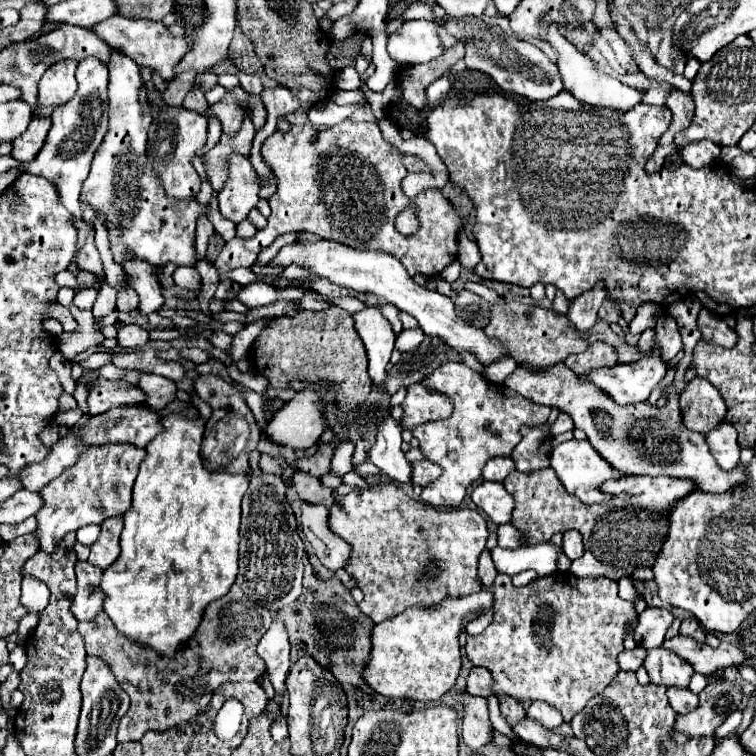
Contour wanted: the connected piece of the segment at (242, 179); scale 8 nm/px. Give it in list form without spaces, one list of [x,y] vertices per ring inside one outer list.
[[[231,155],[229,181],[219,193],[219,211],[225,219],[241,223],[259,201],[259,185],[255,183],[255,171],[247,157]]]

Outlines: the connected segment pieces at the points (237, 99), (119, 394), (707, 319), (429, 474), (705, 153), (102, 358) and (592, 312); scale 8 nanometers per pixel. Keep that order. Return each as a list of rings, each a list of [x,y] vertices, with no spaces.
[[[241,85],[229,89],[219,103],[207,109],[205,117],[219,119],[225,133],[237,133],[243,120],[251,117],[251,95]]]
[[[99,377],[99,383],[95,383],[95,391],[89,391],[87,403],[91,415],[101,415],[103,411],[109,411],[111,407],[123,403],[143,403],[143,391],[121,379],[109,381]]]
[[[707,309],[699,311],[697,325],[699,325],[699,331],[701,331],[703,339],[707,339],[711,343],[717,343],[717,345],[723,345],[723,347],[735,347],[735,343],[739,339],[735,329],[731,329],[725,323],[725,319],[721,319],[717,315],[711,315]]]
[[[427,459],[413,463],[413,485],[421,485],[427,487],[429,483],[433,483],[439,475],[443,473],[443,469],[437,463],[431,463]]]
[[[695,141],[695,143],[689,143],[681,149],[681,157],[687,165],[691,167],[703,167],[707,163],[715,163],[721,155],[721,147],[715,145],[713,141]]]
[[[94,353],[79,364],[83,367],[83,369],[96,370],[104,365],[110,364],[111,358],[112,355],[109,353]]]
[[[597,283],[591,291],[587,291],[581,297],[571,301],[567,317],[575,325],[575,329],[589,331],[595,325],[597,309],[601,307],[603,299],[605,299],[605,287],[603,287],[603,283]]]

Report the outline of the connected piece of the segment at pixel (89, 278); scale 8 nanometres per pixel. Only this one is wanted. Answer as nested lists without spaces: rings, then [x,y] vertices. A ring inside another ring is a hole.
[[[71,263],[71,265],[69,265],[69,269],[71,269],[71,271],[73,271],[77,277],[79,277],[79,285],[81,285],[81,287],[91,287],[91,283],[93,283],[93,281],[97,281],[97,285],[101,285],[101,283],[103,283],[103,279],[93,277],[91,273],[81,271],[81,269],[79,269],[75,263]]]

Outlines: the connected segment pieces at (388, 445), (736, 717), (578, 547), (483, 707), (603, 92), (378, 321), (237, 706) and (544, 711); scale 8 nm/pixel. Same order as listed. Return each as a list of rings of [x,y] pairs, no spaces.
[[[385,417],[379,425],[377,441],[369,451],[369,461],[375,463],[395,483],[411,485],[411,461],[401,451],[401,427],[393,417]]]
[[[735,711],[735,713],[731,713],[731,715],[719,725],[719,729],[713,733],[713,737],[715,737],[715,739],[727,737],[729,733],[733,733],[733,731],[739,727],[739,723],[741,723],[741,711]]]
[[[577,531],[563,533],[563,551],[569,559],[579,559],[583,555],[583,539]]]
[[[461,695],[461,737],[467,747],[477,751],[479,747],[487,745],[493,741],[491,733],[491,721],[489,721],[489,709],[487,709],[487,699],[483,697],[471,697],[471,695]]]
[[[555,25],[549,27],[547,31],[547,43],[557,51],[559,55],[559,71],[563,75],[563,81],[565,81],[565,89],[575,95],[581,103],[591,103],[591,105],[603,105],[603,107],[615,107],[615,109],[631,109],[633,105],[641,103],[643,99],[643,91],[637,91],[637,89],[631,89],[623,83],[619,83],[617,79],[611,79],[609,75],[605,75],[593,61],[591,57],[579,53],[575,49],[575,45],[571,45],[561,33],[559,29],[555,29]]]
[[[365,307],[363,311],[355,313],[353,319],[355,319],[355,329],[367,349],[369,375],[373,377],[373,383],[381,389],[381,393],[387,395],[387,389],[383,387],[383,379],[395,343],[391,323],[383,317],[379,307]]]
[[[235,699],[235,701],[227,701],[223,703],[223,707],[217,713],[213,731],[221,741],[229,741],[235,737],[235,733],[239,731],[241,725],[241,717],[243,717],[243,705]]]
[[[533,701],[527,709],[527,715],[535,721],[541,721],[545,727],[559,727],[563,723],[563,715],[559,715],[559,711],[545,701]]]

